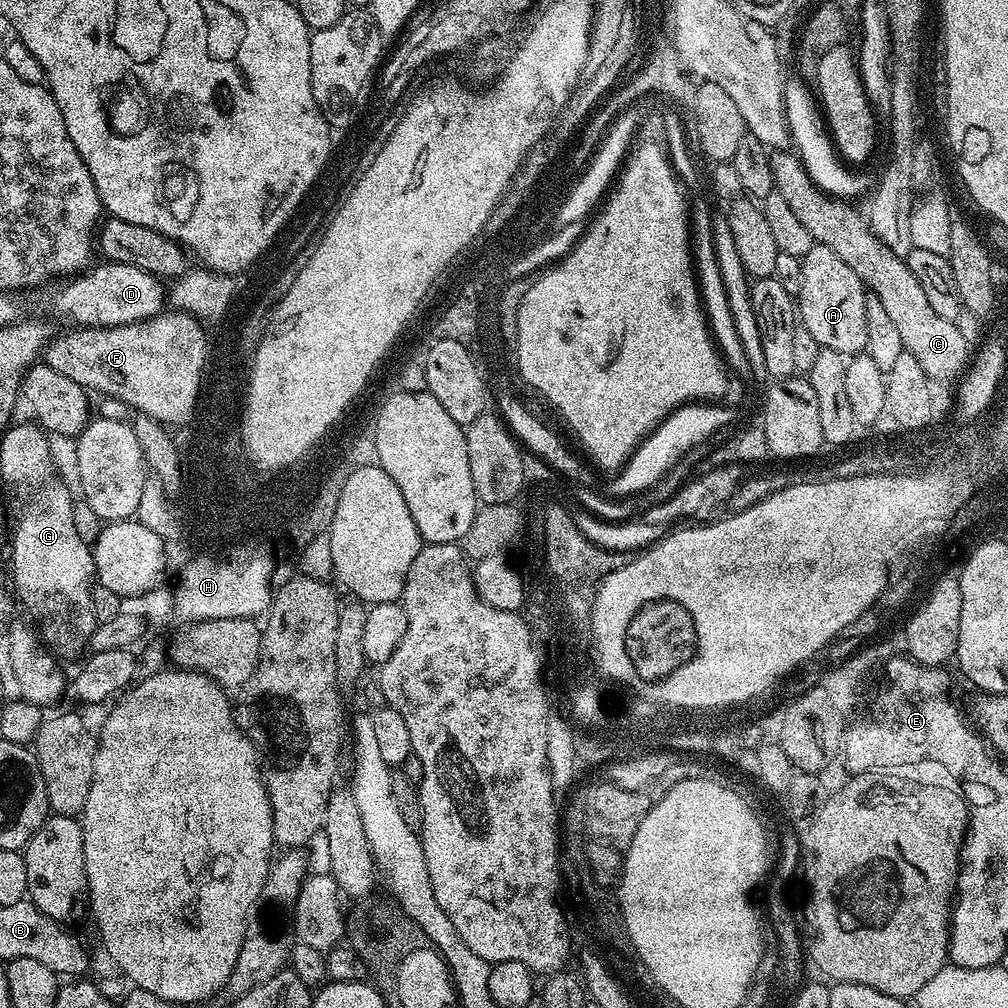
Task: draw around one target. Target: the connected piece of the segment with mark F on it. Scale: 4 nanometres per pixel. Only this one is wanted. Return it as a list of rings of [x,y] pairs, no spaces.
[[[164,310],[158,316],[151,316],[149,320],[113,328],[80,326],[72,330],[76,332],[68,332],[65,336],[57,335],[49,340],[42,353],[42,360],[54,370],[58,370],[58,374],[66,374],[70,382],[78,382],[78,386],[86,390],[92,391],[93,388],[101,397],[121,400],[129,409],[149,415],[164,426],[184,424],[196,408],[200,375],[204,372],[204,351],[207,350],[208,344],[204,341],[204,332],[200,328],[203,328],[201,321],[195,316],[175,310]]]

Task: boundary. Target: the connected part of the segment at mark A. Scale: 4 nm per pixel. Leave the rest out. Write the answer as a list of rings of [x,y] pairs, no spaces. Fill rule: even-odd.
[[[813,243],[812,248],[801,259],[802,274],[800,275],[800,289],[795,294],[796,310],[799,323],[808,331],[810,338],[818,342],[821,348],[829,348],[846,358],[863,353],[868,347],[866,338],[866,289],[864,283],[830,250],[830,246]]]

